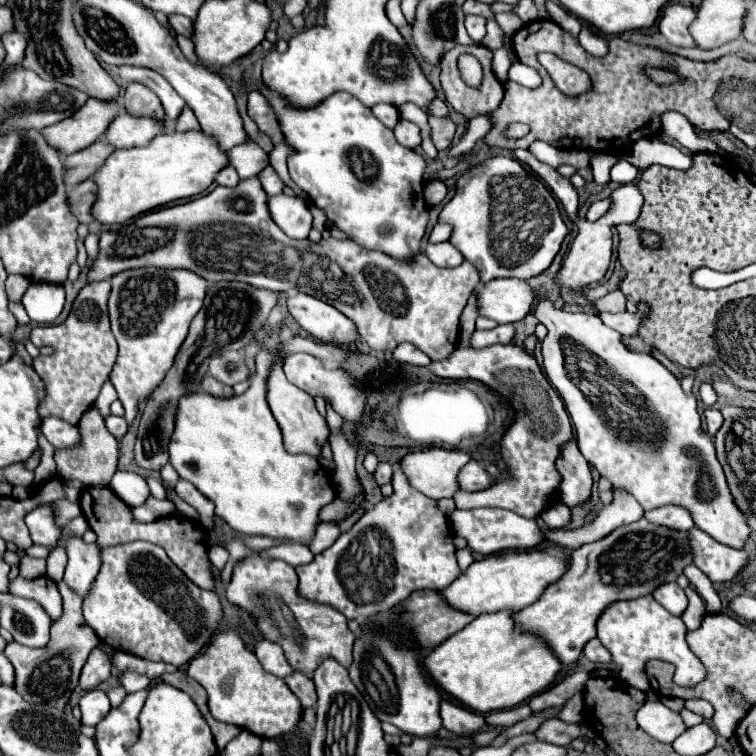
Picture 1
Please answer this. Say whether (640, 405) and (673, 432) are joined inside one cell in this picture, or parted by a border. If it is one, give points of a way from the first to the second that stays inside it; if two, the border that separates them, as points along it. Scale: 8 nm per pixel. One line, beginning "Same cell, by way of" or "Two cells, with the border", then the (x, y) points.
Same cell, by way of (656, 420)

